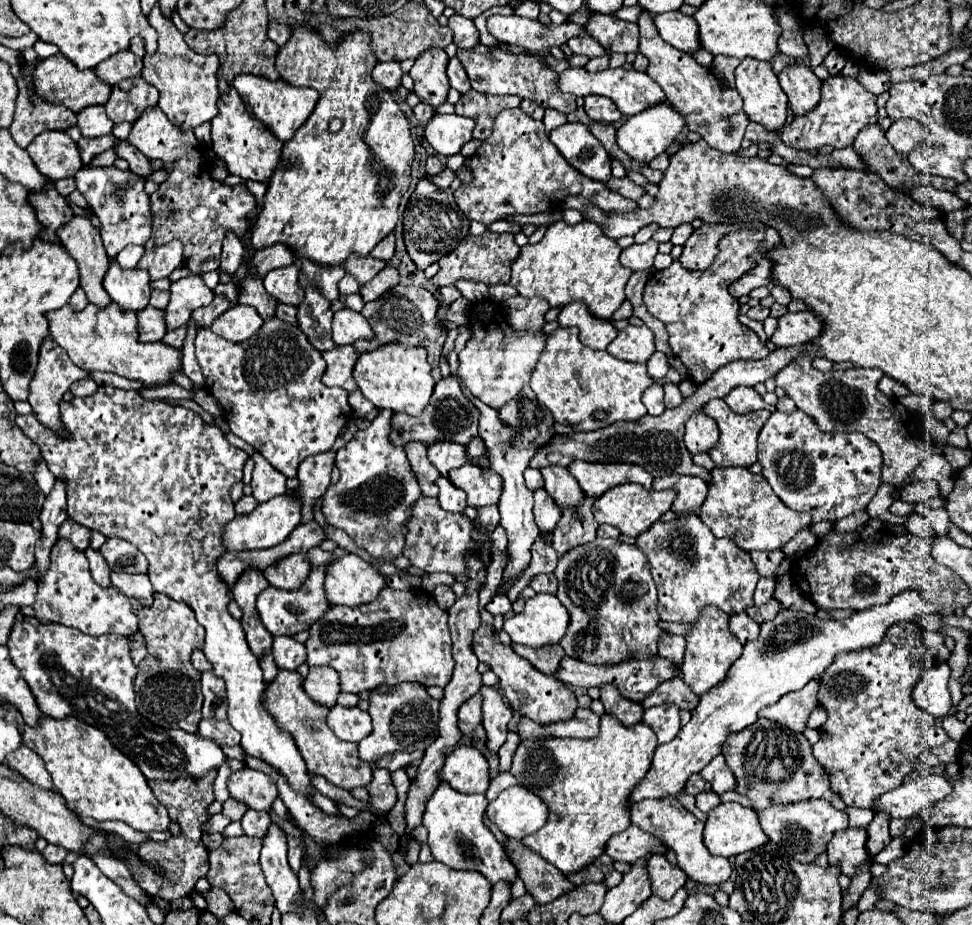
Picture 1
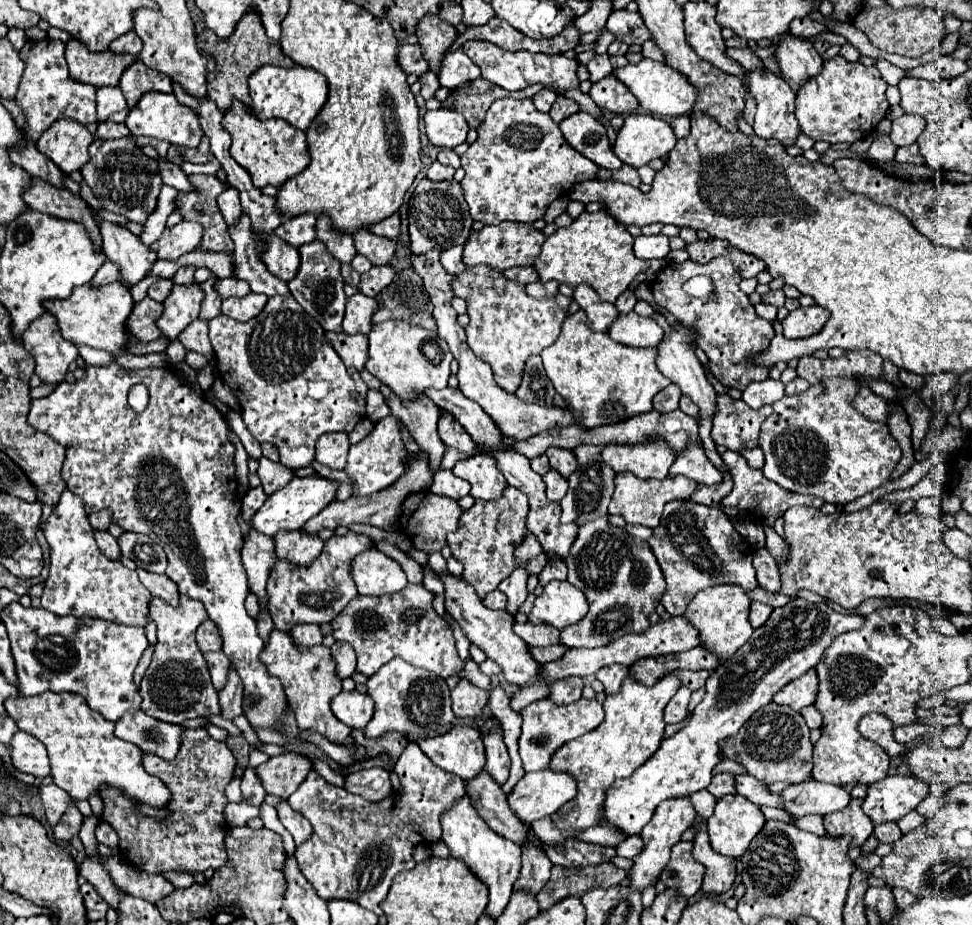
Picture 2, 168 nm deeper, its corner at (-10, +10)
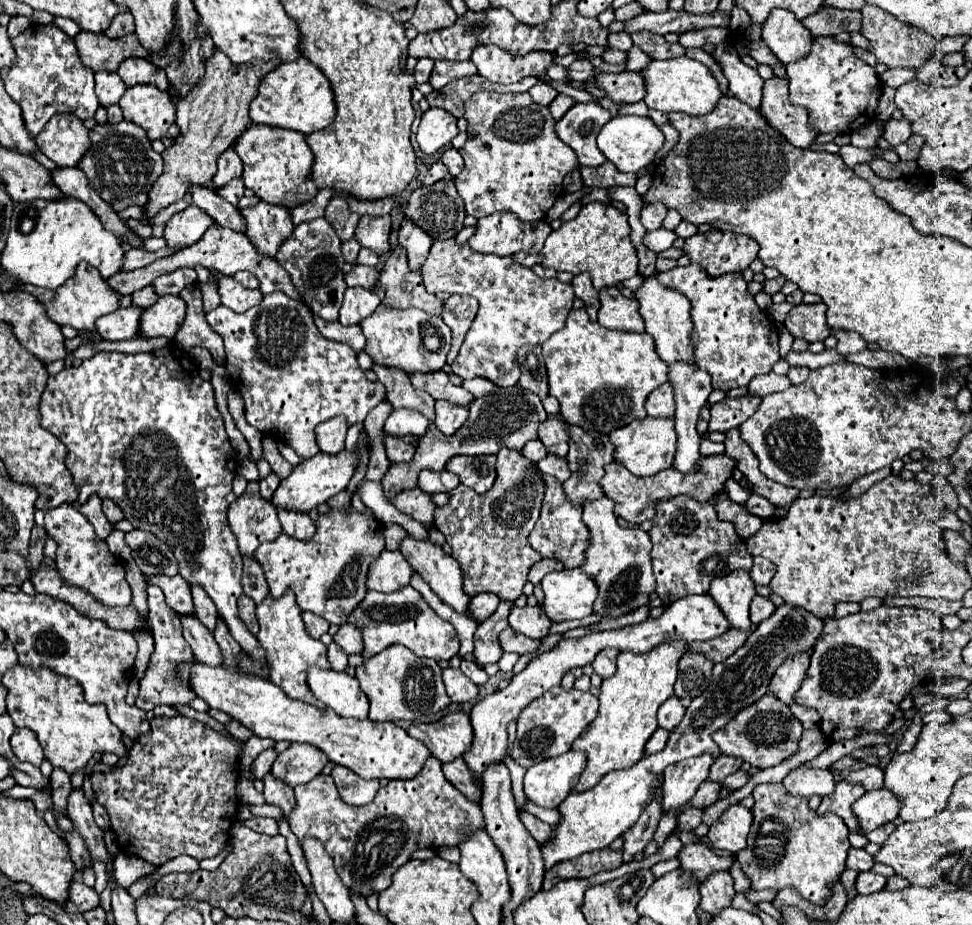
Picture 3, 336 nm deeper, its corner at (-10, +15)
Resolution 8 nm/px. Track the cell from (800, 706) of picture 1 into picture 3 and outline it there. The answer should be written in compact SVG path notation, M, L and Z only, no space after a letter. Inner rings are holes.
M812 649L786 657L784 663L774 671L768 689L782 703L786 703L786 705L794 703L794 691L798 689L798 685L802 685L802 681L806 677L806 671L810 665L810 655L812 655Z

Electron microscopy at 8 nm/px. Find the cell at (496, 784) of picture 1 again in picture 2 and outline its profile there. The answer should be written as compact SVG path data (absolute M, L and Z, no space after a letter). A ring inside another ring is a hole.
M548 698L532 702L530 706L522 708L522 736L520 736L520 756L522 756L522 764L526 772L534 772L534 770L542 770L548 766L550 756L564 744L570 742L572 738L578 738L594 728L600 726L600 722L604 720L604 708L598 700L586 700L582 698L580 702L568 704L568 706L556 706L554 702L550 702Z

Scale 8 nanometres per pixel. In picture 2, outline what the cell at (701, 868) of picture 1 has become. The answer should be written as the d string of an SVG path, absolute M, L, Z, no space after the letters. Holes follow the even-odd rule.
M696 816L692 828L696 830L692 856L696 858L696 862L700 862L706 868L702 890L708 894L722 894L736 880L736 858L722 856L712 850L710 840L708 840L708 832L706 832L708 830L706 818Z

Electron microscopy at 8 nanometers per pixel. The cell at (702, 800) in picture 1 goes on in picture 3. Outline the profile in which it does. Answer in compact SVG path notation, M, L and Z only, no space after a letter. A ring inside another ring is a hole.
M720 755L720 757L714 761L712 769L710 769L710 779L712 779L712 781L722 783L722 779L724 779L724 777L728 777L730 773L738 771L738 769L740 769L740 765L742 765L742 759L738 759L738 757Z

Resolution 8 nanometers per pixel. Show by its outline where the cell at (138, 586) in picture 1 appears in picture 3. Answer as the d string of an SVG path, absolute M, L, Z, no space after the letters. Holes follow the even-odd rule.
M178 575L178 577L146 577L152 585L158 585L164 595L166 603L176 611L184 615L194 615L194 605L190 597L190 585Z

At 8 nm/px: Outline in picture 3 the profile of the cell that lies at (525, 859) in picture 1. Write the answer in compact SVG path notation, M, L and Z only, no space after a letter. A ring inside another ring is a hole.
M458 757L458 759L450 761L450 763L442 763L442 771L444 771L444 777L456 789L460 789L460 793L464 793L474 803L480 803L482 787L474 785L474 777L470 777L470 771L466 769L466 763L462 761L462 757Z

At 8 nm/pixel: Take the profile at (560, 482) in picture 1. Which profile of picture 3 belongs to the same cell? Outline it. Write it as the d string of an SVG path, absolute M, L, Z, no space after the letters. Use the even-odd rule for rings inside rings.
M548 417L544 423L540 423L538 439L542 439L548 453L566 457L570 435L568 435L568 427L562 417Z

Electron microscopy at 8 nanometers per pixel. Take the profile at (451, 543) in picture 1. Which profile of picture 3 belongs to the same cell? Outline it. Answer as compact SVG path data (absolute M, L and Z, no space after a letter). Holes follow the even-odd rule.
M418 487L404 489L396 497L392 497L390 501L398 511L414 517L420 523L428 523L430 525L434 521L436 505L430 501L430 495L422 493L422 489L418 489Z

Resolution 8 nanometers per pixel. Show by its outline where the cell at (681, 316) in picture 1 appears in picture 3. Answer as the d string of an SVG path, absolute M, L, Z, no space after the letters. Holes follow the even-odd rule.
M690 263L688 267L674 267L666 273L658 273L658 279L672 289L680 289L680 293L688 297L694 323L690 333L694 363L712 375L714 389L730 391L734 387L746 387L752 377L772 371L772 365L780 359L778 329L774 327L772 333L768 313L760 311L754 303L742 273L710 277L700 265Z

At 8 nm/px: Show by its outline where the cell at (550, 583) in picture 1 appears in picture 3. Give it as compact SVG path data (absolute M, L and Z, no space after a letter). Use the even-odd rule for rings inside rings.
M542 559L542 561L538 561L538 563L534 563L534 565L530 567L528 581L534 583L534 585L538 585L546 573L550 573L550 571L562 571L562 569L564 569L564 565L562 565L560 561L554 561L554 559Z

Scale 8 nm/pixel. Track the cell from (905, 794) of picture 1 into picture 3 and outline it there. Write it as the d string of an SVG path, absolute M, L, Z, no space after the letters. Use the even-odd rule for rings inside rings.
M886 789L868 791L852 805L852 813L858 817L858 827L864 835L884 823L894 821L898 817L898 809L898 799L892 793L886 793Z

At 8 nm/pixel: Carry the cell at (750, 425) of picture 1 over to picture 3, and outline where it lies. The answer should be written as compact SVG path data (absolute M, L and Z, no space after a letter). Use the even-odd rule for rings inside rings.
M744 395L738 399L730 399L726 397L724 401L716 403L710 407L712 419L710 419L710 427L708 431L730 431L734 427L740 427L760 405L760 397L752 397L752 395Z

